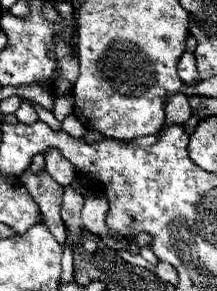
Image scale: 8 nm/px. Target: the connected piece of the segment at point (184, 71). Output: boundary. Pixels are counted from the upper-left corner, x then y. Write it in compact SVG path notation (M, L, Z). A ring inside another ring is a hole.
M184 53L182 55L182 59L180 59L180 65L178 65L178 75L180 75L180 79L186 83L186 85L196 85L196 83L200 83L200 79L198 79L198 69L196 69L196 57L192 55L192 53Z

